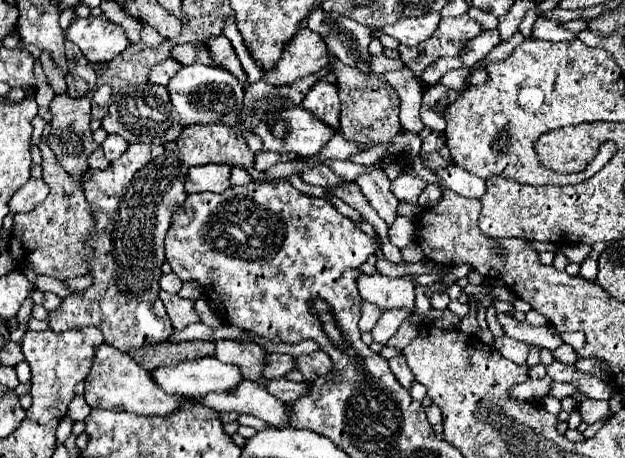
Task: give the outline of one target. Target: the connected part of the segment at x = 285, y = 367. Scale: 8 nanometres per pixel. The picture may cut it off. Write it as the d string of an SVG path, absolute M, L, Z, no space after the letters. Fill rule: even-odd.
M268 355L268 367L264 371L264 375L268 375L268 379L280 379L286 377L288 371L292 371L296 367L296 357L292 355Z

